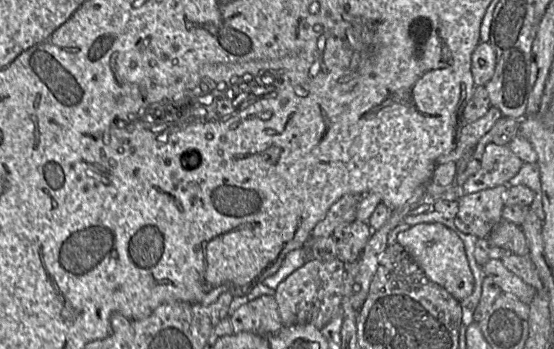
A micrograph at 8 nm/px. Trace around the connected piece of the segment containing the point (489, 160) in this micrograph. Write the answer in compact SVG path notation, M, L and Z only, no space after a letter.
M496 144L486 147L480 163L480 169L459 187L462 194L507 185L524 164L508 145Z

